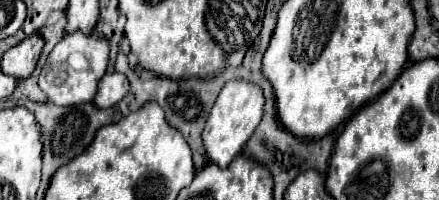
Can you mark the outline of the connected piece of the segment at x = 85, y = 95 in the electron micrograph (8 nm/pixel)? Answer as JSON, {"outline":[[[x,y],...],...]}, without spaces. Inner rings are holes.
{"outline":[[[76,31],[72,35],[64,35],[62,41],[52,49],[48,55],[46,65],[40,73],[40,89],[46,93],[48,101],[54,105],[80,105],[94,99],[98,81],[106,73],[108,67],[108,41],[96,35],[84,35],[82,31]]]}

